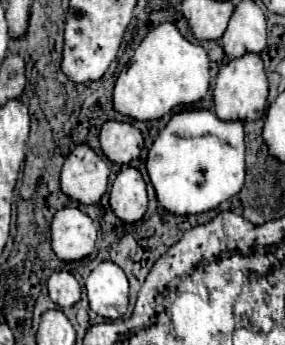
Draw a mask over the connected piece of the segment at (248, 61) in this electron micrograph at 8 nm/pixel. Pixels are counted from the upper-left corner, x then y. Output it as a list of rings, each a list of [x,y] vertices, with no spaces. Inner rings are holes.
[[[244,54],[220,68],[214,86],[214,112],[220,120],[254,122],[262,118],[266,110],[266,98],[268,98],[268,80],[264,64],[258,54]]]

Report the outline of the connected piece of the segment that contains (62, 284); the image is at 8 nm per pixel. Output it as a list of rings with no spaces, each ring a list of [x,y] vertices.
[[[54,272],[46,286],[52,302],[60,308],[70,308],[80,300],[80,284],[70,272]]]

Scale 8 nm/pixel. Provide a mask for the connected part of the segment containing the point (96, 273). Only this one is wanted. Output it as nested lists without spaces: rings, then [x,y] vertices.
[[[114,262],[98,264],[86,280],[90,308],[106,320],[116,320],[128,310],[128,280]]]

